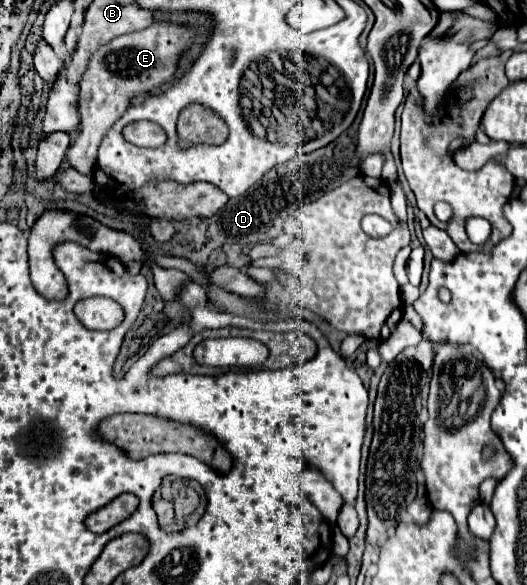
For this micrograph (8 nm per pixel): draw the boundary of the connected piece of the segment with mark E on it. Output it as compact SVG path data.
M151 24L145 30L123 34L111 42L99 46L89 62L87 70L79 80L79 114L81 114L81 132L77 134L71 148L65 152L65 160L71 168L79 170L85 176L93 174L97 148L105 132L113 126L117 118L129 108L133 94L149 92L165 82L169 82L177 68L179 54L191 44L193 32L187 26L175 24Z

